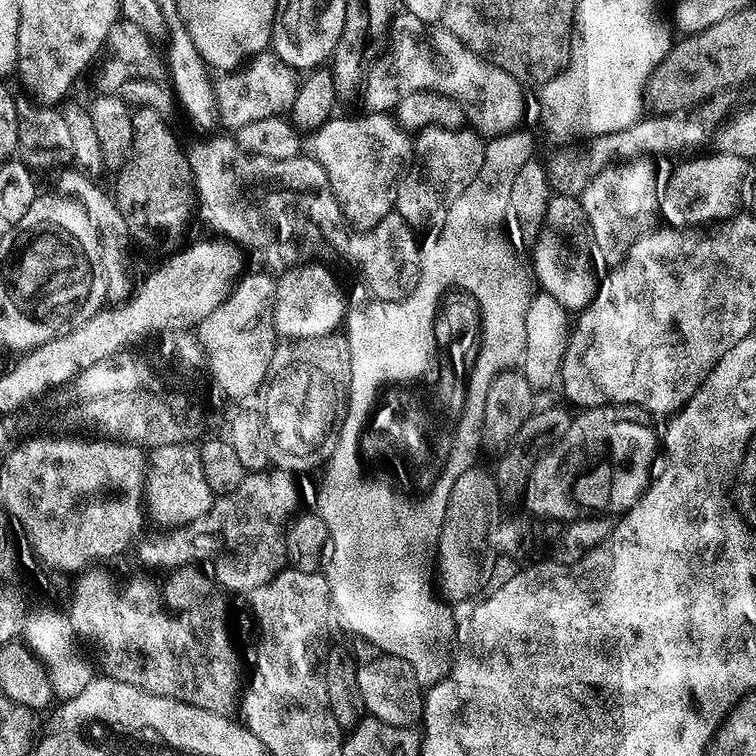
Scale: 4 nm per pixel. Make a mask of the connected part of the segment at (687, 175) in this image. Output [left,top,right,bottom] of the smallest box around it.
[657,154,749,228]

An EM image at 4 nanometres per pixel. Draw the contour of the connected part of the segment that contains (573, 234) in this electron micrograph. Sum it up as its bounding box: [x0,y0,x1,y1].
[532,193,598,313]

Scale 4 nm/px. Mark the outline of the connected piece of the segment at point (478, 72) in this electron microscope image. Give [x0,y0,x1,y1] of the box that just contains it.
[364,10,525,138]

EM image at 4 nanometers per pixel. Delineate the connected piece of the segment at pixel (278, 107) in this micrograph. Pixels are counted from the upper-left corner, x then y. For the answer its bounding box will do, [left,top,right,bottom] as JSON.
[215,50,297,130]

